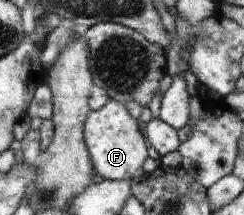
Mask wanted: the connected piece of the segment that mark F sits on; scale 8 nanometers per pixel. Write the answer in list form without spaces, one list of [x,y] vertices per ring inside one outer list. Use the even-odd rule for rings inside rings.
[[[110,99],[100,110],[92,111],[86,123],[86,142],[96,171],[101,179],[111,181],[133,180],[141,174],[147,159],[147,146],[139,132],[137,120],[127,116],[123,103]]]

